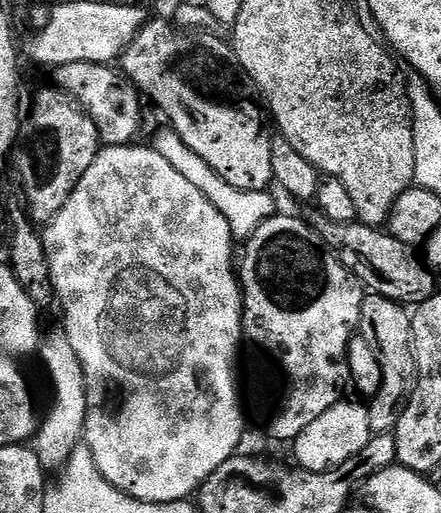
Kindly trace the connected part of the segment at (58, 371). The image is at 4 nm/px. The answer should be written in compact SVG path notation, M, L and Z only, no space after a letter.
M56 331L49 337L47 334L41 340L39 357L49 379L52 380L52 406L39 422L34 434L34 448L38 455L38 463L42 463L45 474L56 475L63 470L70 455L81 446L84 439L84 424L88 410L88 376L82 367L82 359L78 359L78 351L74 351L70 339L63 331Z

